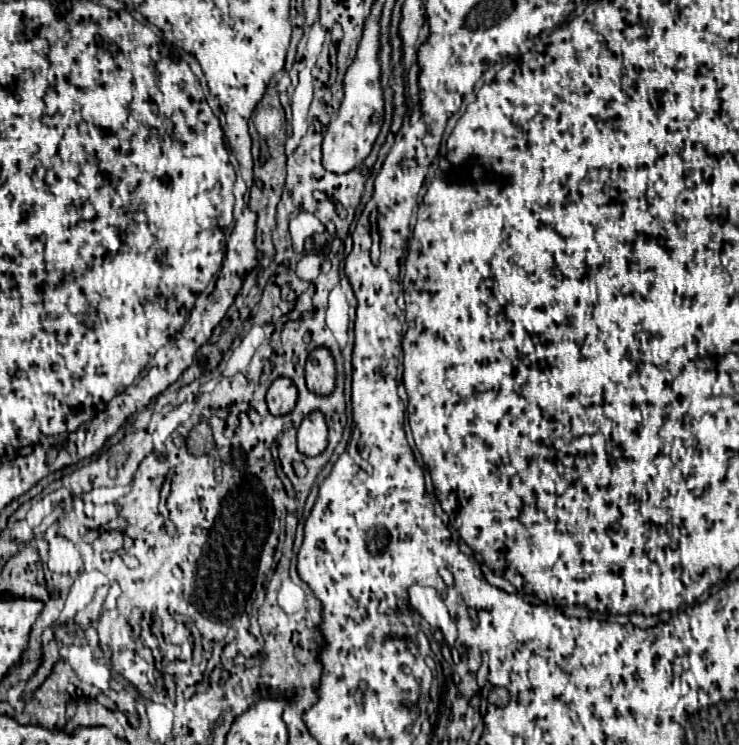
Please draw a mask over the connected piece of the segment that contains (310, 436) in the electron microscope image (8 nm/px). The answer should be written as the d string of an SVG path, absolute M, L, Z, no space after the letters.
M322 412L308 414L298 428L298 450L304 456L318 456L326 448L328 428Z

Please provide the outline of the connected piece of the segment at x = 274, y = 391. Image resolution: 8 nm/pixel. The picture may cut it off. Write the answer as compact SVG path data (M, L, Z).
M276 378L266 394L270 414L284 416L284 414L292 412L296 398L298 398L298 390L296 390L294 382L290 378Z

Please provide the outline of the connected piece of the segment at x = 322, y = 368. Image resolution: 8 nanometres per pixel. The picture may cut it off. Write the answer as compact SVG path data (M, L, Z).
M316 348L310 352L306 362L306 384L310 392L316 392L318 396L328 396L336 388L336 370L334 370L334 358L330 350Z

